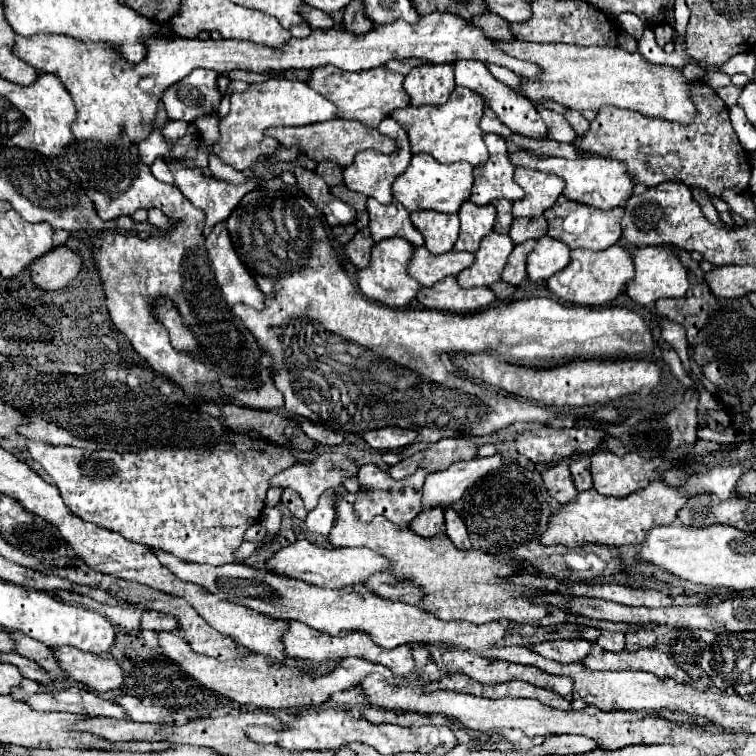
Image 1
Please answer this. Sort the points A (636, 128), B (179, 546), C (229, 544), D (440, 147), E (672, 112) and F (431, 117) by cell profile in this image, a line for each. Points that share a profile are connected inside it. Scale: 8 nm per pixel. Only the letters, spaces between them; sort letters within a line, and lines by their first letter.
A
B C
D F
E

